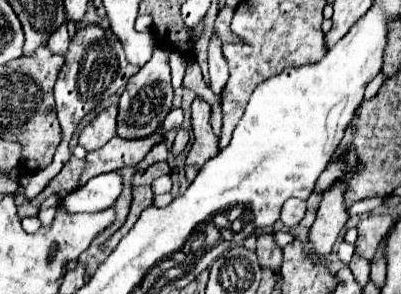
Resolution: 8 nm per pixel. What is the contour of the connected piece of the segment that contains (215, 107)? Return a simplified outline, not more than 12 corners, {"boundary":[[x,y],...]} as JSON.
{"boundary":[[197,62],[187,65],[182,86],[203,98],[212,110],[210,123],[222,128],[220,96],[206,85]]}

